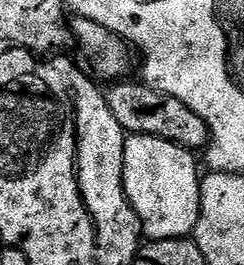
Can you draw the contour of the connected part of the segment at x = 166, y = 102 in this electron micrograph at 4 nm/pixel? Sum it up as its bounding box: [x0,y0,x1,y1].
[104,78,210,150]

